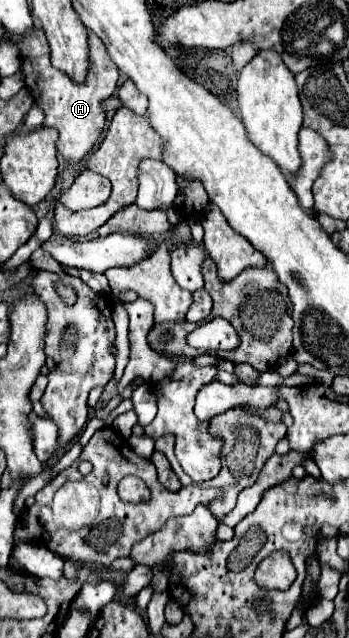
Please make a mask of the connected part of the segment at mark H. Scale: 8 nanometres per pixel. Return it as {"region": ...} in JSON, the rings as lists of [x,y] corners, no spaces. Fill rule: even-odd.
{"region":[[[41,28],[27,34],[23,38],[23,42],[19,44],[21,62],[23,62],[21,68],[25,70],[25,76],[27,76],[27,88],[31,90],[35,104],[39,104],[45,110],[43,124],[59,130],[57,150],[65,160],[73,160],[73,162],[81,162],[91,152],[97,138],[101,136],[101,130],[105,126],[105,112],[101,108],[101,100],[109,98],[115,92],[117,76],[119,76],[117,66],[113,64],[113,60],[109,60],[105,46],[101,44],[101,40],[97,40],[97,36],[93,36],[93,32],[89,32],[89,44],[91,44],[89,80],[81,86],[71,82],[69,76],[65,76],[63,72],[59,72],[57,68],[51,66],[49,44],[47,44]]]}

